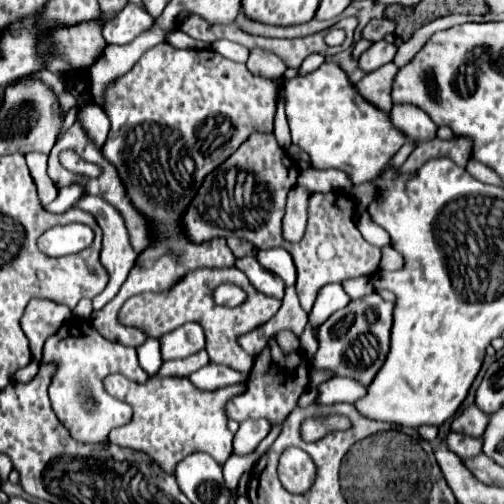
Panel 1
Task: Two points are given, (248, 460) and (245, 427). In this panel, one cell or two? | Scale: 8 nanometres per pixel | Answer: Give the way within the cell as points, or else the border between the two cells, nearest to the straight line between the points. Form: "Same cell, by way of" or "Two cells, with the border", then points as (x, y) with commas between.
Two cells, with the border (233, 453), (237, 453), (238, 455), (250, 454), (270, 434), (270, 431), (273, 428)

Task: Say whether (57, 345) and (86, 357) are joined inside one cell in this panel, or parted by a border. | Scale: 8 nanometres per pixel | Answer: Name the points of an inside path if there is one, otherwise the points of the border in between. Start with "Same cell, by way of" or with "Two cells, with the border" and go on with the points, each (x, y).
Same cell, by way of (71, 352)

